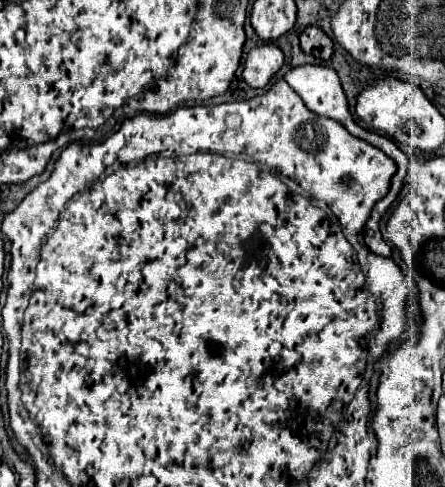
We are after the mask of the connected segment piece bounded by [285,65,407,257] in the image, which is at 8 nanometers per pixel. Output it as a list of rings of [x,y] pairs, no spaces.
[[[303,65],[303,67],[295,67],[295,69],[291,69],[291,71],[285,73],[285,81],[287,81],[287,83],[293,87],[293,91],[303,99],[303,103],[307,105],[307,109],[311,109],[313,113],[317,113],[317,115],[321,115],[321,117],[329,117],[329,119],[339,121],[351,135],[355,135],[355,137],[359,137],[359,139],[371,143],[371,145],[377,147],[377,149],[381,149],[383,153],[387,153],[387,155],[397,163],[397,173],[395,173],[393,179],[391,179],[389,193],[373,207],[371,219],[369,219],[367,225],[365,225],[365,243],[367,243],[367,247],[369,247],[373,253],[377,253],[377,255],[391,257],[391,249],[389,249],[389,245],[387,245],[387,243],[383,241],[383,237],[381,237],[379,221],[381,221],[381,217],[385,215],[387,207],[395,201],[397,193],[401,191],[401,185],[403,185],[403,179],[405,179],[405,173],[407,173],[407,157],[405,157],[405,153],[403,153],[391,139],[381,137],[381,135],[377,135],[377,133],[371,133],[371,131],[359,127],[359,125],[353,121],[353,115],[351,115],[351,111],[349,111],[349,103],[347,103],[347,99],[345,99],[343,89],[341,89],[339,75],[337,75],[337,71],[333,71],[331,67],[323,67],[323,65]]]

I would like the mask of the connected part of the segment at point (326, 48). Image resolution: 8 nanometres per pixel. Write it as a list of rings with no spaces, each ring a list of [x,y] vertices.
[[[307,27],[301,33],[301,49],[319,61],[327,61],[333,55],[333,41],[319,27]]]

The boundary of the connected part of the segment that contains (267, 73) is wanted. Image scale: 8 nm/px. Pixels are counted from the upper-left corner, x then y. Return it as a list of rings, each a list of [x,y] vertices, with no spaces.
[[[261,45],[261,47],[255,47],[247,55],[245,69],[243,69],[243,79],[251,87],[261,89],[281,69],[281,65],[283,65],[283,51],[277,45]]]

